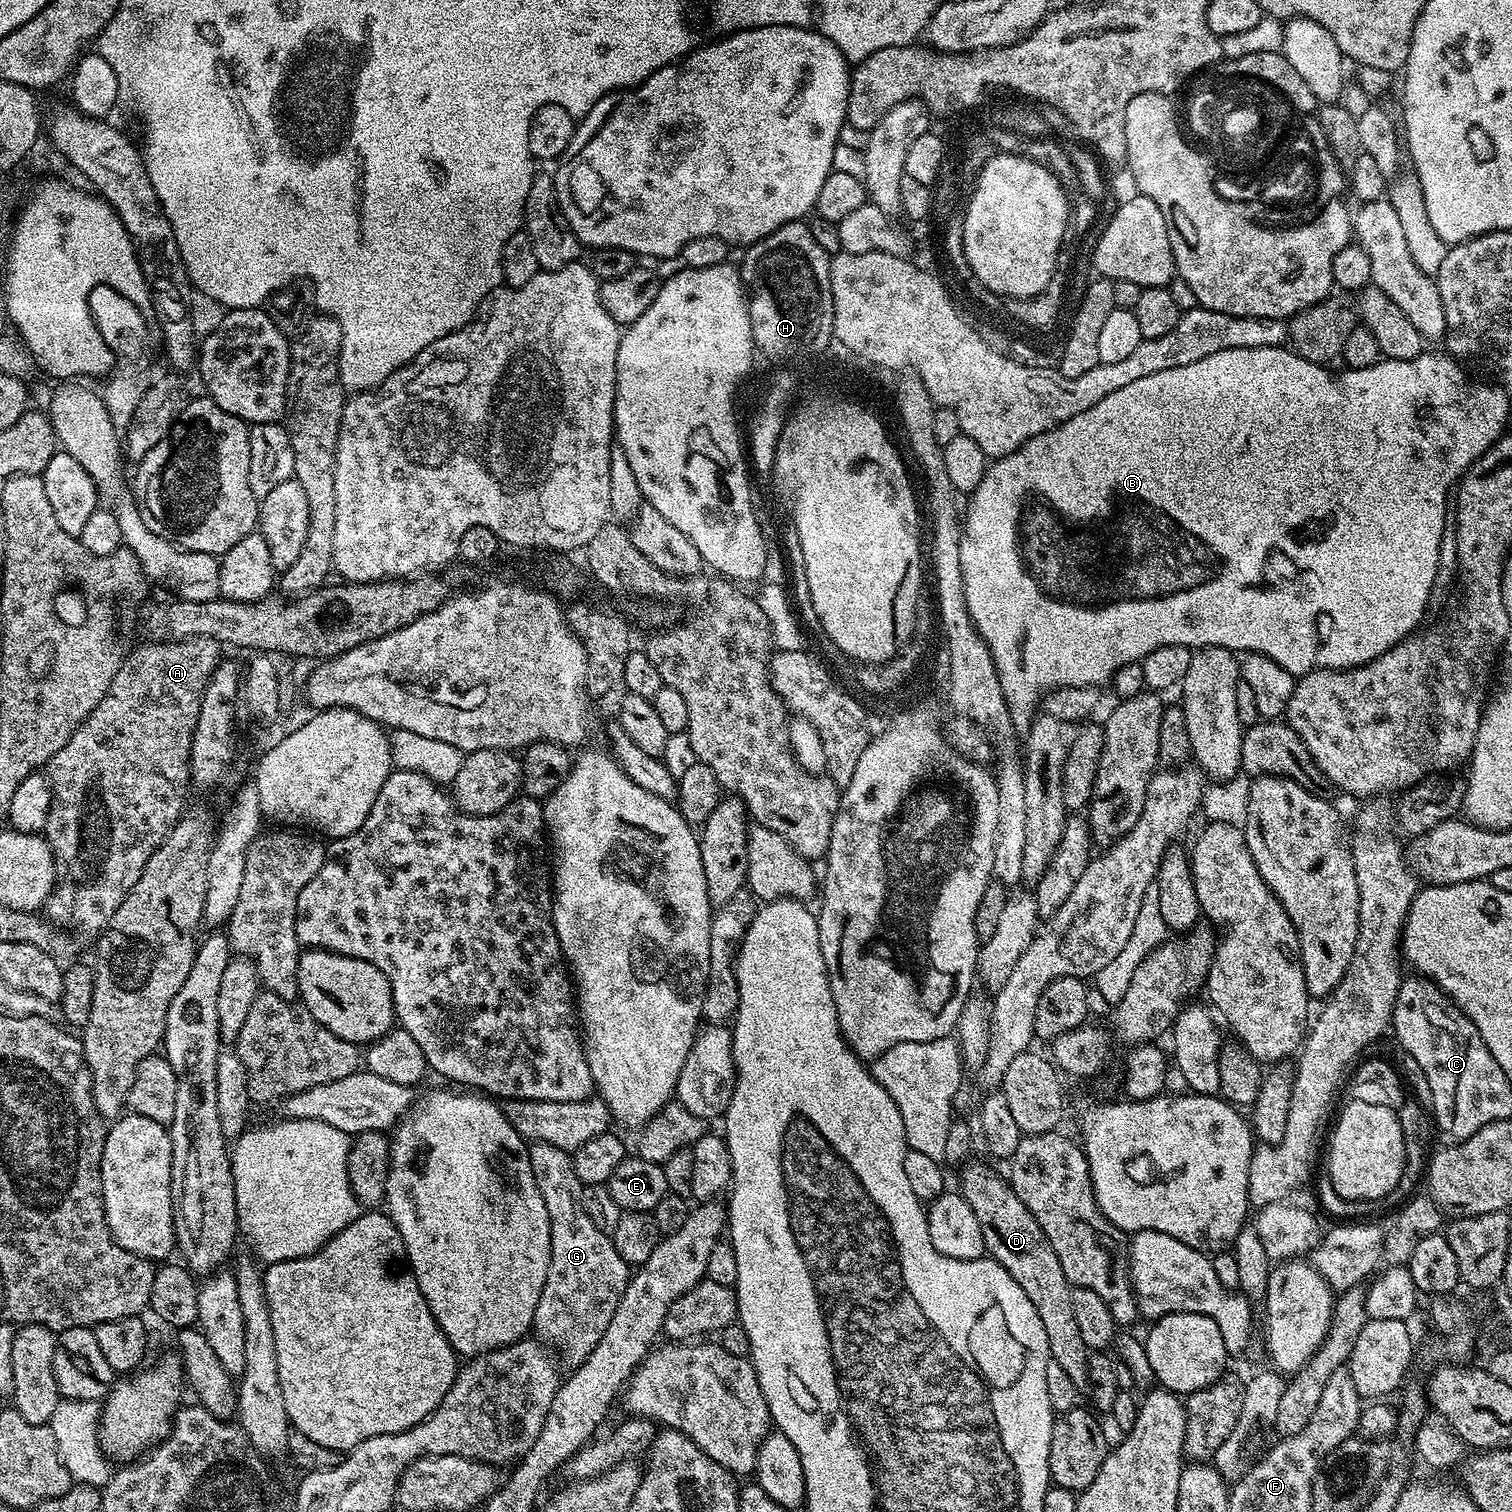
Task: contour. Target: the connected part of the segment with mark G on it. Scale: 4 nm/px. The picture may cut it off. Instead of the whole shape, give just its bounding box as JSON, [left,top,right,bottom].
[528,1142,630,1366]

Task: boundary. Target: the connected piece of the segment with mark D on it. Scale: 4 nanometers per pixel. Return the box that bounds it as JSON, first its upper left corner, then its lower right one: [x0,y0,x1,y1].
[958,1163,1090,1390]

